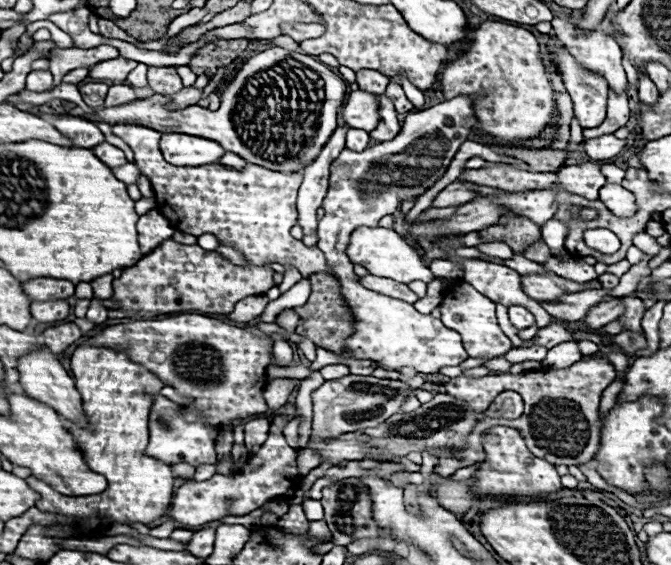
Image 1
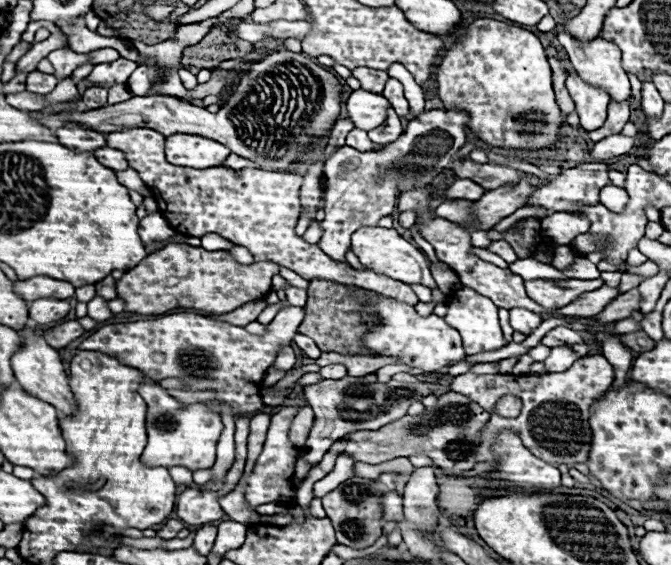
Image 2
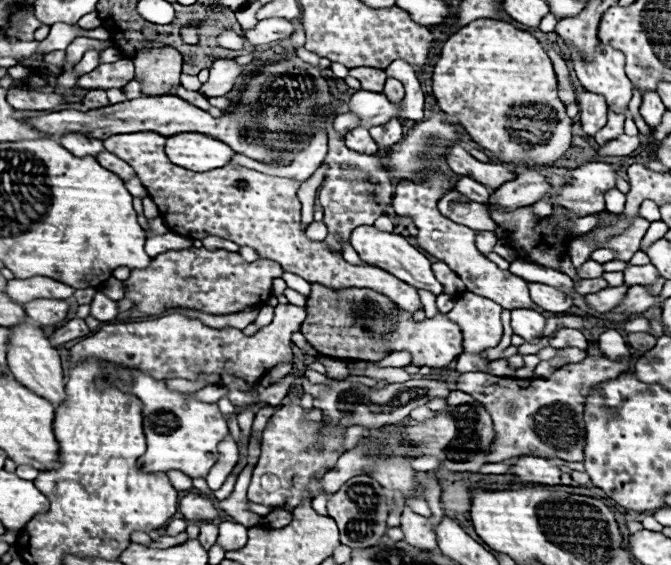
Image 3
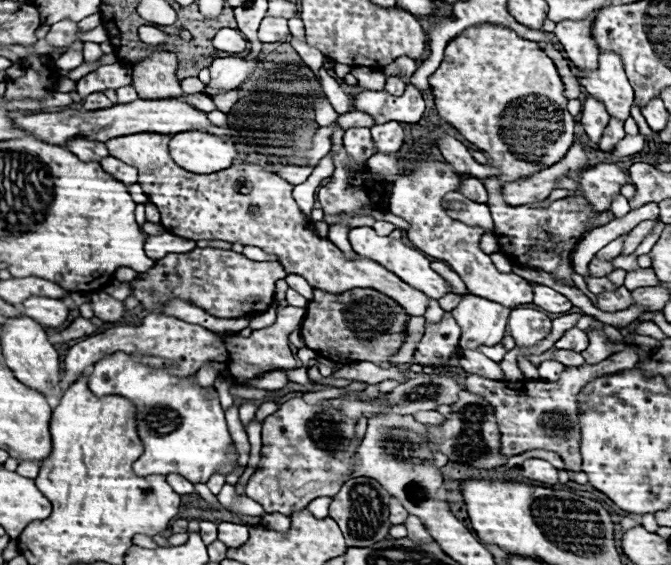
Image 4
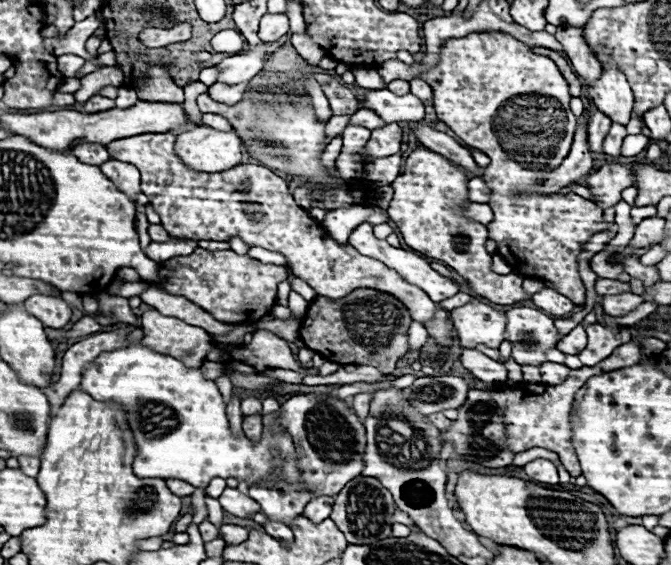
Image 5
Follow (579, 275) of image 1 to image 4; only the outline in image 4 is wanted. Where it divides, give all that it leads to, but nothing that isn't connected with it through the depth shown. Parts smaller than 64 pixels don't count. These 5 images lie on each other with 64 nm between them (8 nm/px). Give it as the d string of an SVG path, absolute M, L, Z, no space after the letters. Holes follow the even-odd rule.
M592 260L590 264L588 264L588 274L590 276L598 276L598 278L602 278L602 276L606 276L606 274L610 274L612 272L612 262L602 262L602 260Z

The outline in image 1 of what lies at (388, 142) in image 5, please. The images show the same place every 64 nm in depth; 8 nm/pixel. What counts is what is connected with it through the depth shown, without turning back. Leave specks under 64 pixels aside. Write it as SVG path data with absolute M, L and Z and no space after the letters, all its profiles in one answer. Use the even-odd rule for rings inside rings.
M378 94L378 106L380 106L380 122L370 132L370 136L376 142L386 142L386 140L392 140L400 132L400 122L396 118L394 104L386 94Z

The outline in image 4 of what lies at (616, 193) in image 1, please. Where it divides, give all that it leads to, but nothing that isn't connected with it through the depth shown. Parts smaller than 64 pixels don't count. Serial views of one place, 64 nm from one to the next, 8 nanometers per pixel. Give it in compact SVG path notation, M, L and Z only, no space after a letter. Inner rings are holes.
M618 194L618 196L612 200L612 206L610 206L610 210L616 214L616 218L622 218L622 216L626 216L626 214L630 212L628 200L626 200L622 194Z

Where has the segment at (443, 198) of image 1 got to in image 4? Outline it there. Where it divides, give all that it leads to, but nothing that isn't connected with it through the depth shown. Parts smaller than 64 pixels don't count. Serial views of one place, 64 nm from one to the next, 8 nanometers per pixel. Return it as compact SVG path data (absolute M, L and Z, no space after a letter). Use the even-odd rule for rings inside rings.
M464 178L464 182L460 182L460 192L474 202L488 200L488 192L486 192L482 180L478 180L478 178Z

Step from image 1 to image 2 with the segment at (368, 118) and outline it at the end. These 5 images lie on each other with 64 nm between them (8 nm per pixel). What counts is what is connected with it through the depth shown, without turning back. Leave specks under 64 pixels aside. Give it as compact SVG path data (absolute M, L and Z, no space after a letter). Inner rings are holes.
M354 90L346 102L348 118L354 122L360 130L372 130L380 126L386 118L388 100L382 94L372 94L366 90Z

